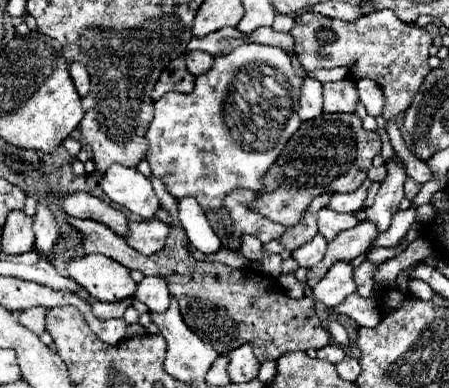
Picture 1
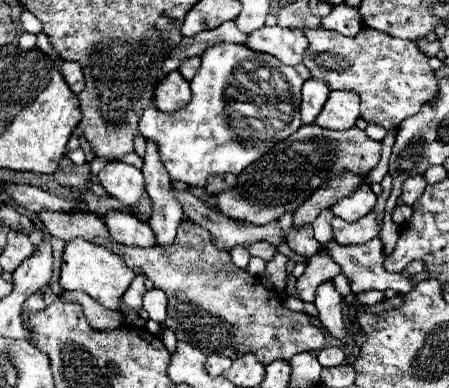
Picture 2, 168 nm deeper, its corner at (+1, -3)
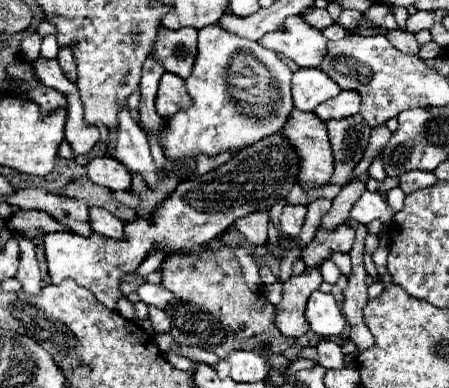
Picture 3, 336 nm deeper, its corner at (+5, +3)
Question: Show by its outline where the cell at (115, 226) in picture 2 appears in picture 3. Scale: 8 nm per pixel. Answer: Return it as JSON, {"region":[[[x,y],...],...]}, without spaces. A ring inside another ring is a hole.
{"region":[[[91,208],[89,222],[97,234],[103,234],[113,240],[125,238],[125,222],[105,208]]]}

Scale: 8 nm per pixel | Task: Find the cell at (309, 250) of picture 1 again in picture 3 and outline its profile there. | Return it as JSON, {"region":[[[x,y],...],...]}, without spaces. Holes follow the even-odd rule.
{"region":[[[287,204],[283,208],[283,214],[281,214],[281,230],[291,236],[291,238],[297,238],[301,234],[301,228],[303,228],[303,220],[305,220],[305,214],[307,214],[307,206],[291,206]]]}

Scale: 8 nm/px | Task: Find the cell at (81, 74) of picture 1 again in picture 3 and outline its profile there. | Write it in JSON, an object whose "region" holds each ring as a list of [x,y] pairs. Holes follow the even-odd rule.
{"region":[[[61,48],[59,54],[57,54],[57,60],[59,60],[61,70],[65,72],[65,76],[67,76],[71,82],[77,82],[77,64],[75,64],[73,52],[71,52],[69,48]]]}

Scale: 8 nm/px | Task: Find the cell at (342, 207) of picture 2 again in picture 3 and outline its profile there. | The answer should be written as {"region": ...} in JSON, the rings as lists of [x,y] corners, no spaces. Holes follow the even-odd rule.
{"region":[[[363,192],[361,198],[353,204],[349,218],[353,218],[359,224],[369,224],[371,220],[379,218],[383,220],[383,224],[391,224],[393,212],[389,208],[389,204],[377,194],[377,192]]]}

